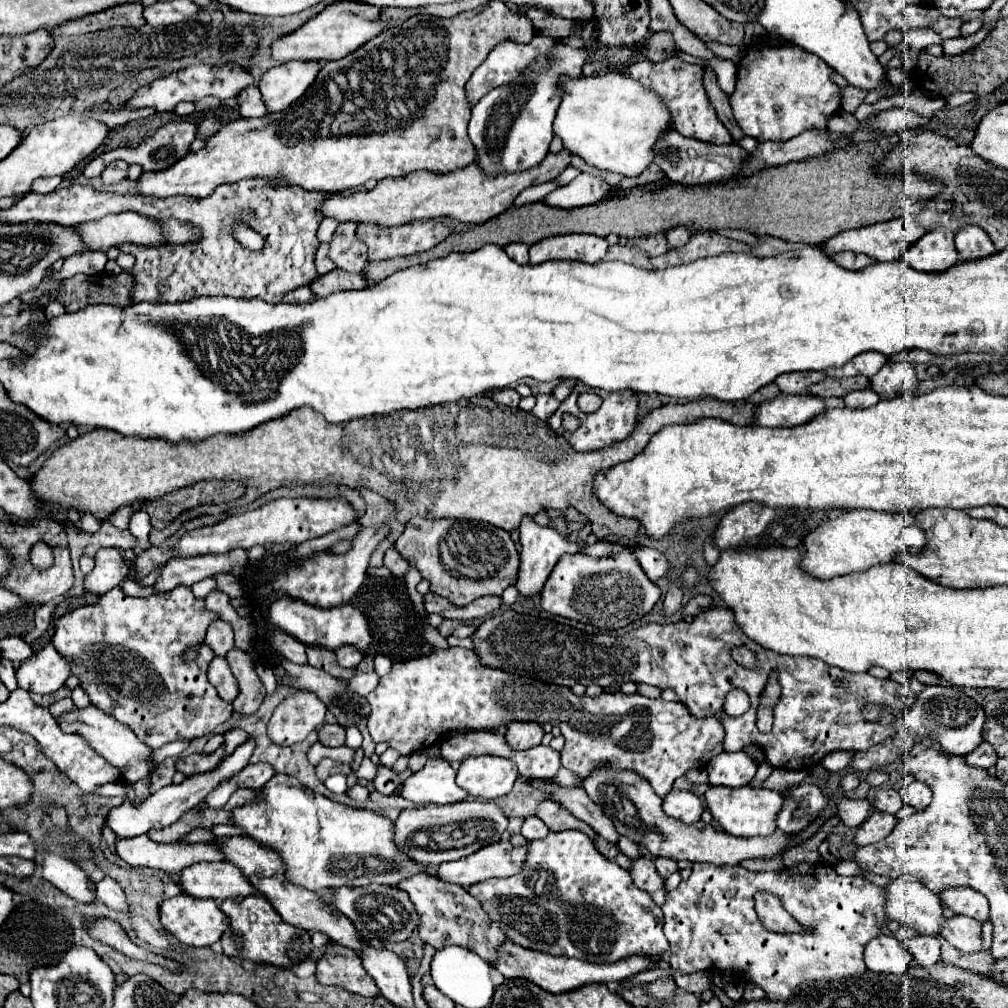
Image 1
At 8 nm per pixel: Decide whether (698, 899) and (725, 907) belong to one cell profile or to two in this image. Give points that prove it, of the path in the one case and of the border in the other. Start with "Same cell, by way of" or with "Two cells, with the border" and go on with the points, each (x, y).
Same cell, by way of (708, 916)

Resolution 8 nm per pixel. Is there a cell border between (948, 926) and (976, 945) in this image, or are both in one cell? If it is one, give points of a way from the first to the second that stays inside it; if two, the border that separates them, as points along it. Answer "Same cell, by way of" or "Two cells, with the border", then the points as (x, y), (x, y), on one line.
Same cell, by way of (956, 928)

